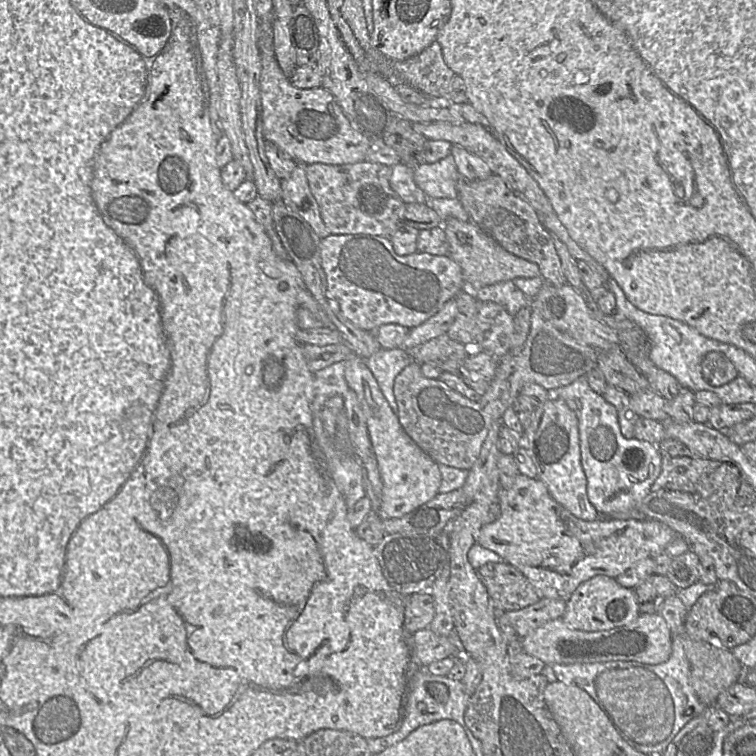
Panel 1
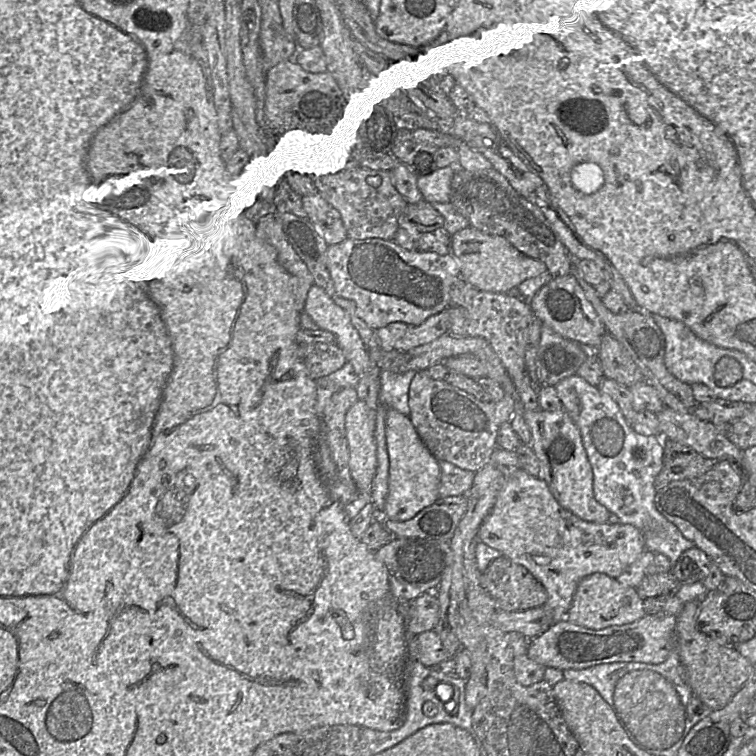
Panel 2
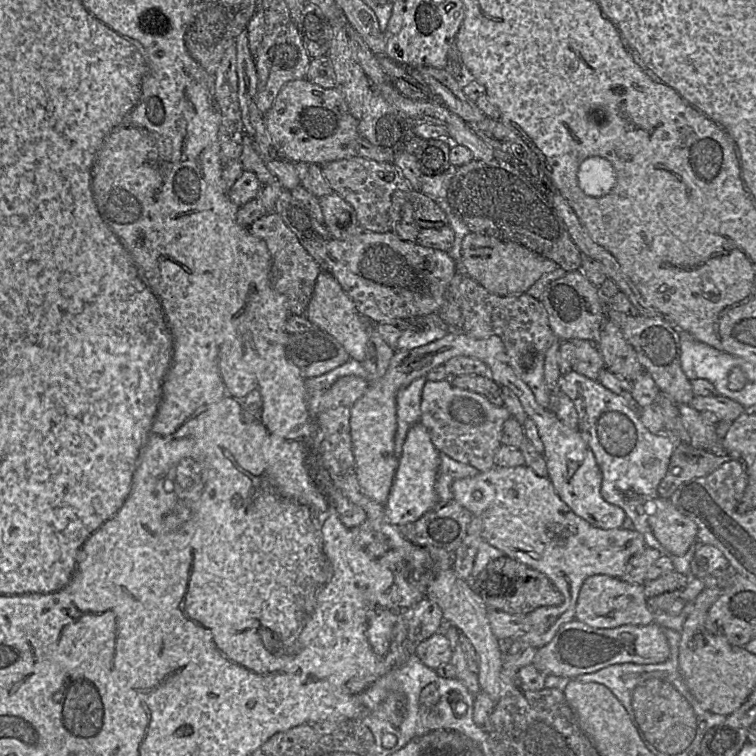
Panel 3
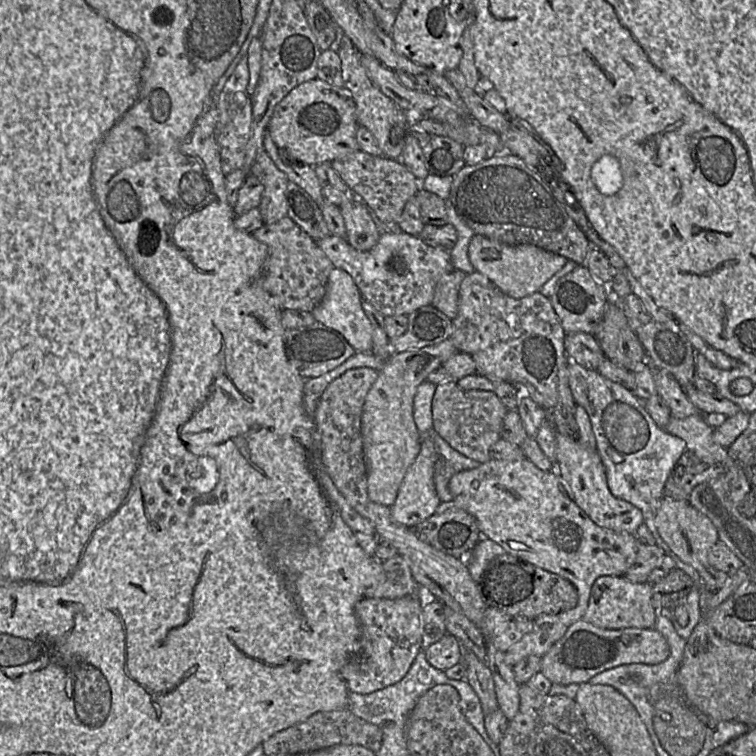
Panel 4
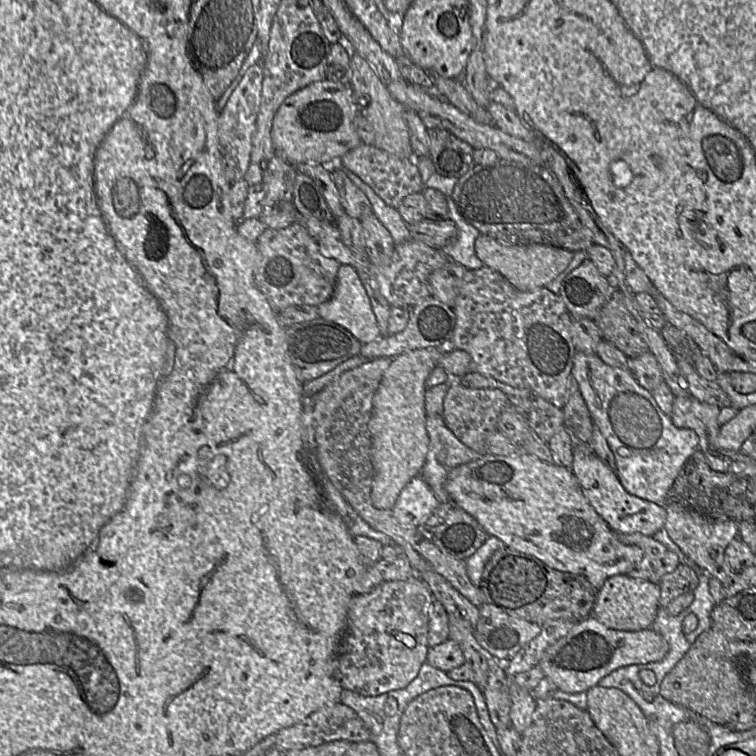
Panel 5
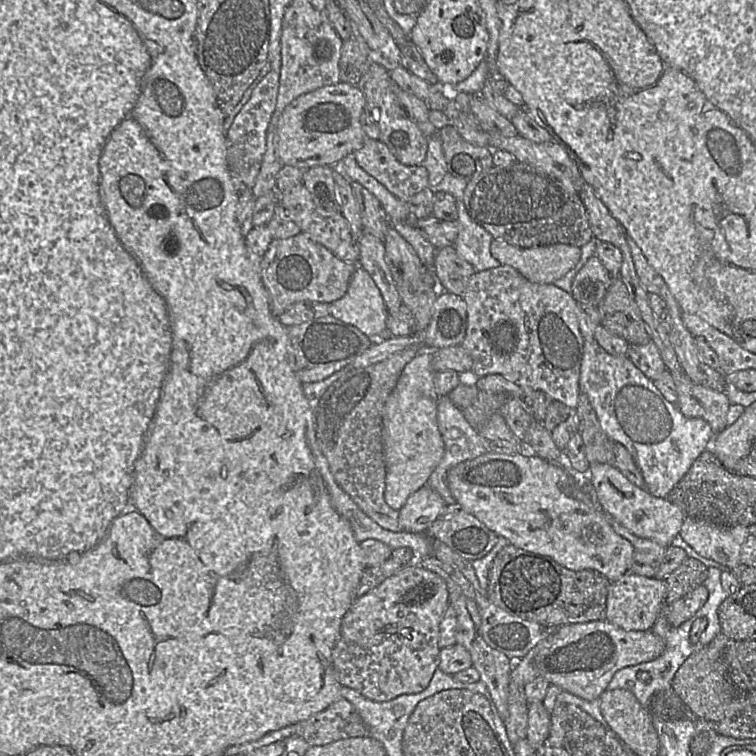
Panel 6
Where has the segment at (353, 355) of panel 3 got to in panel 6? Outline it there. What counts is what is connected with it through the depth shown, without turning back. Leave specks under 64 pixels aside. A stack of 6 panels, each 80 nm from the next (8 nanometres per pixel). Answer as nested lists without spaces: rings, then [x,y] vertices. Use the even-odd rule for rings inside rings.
[[[362,267],[353,273],[346,294],[332,302],[329,315],[350,324],[368,336],[372,343],[381,343],[379,335],[387,329],[387,307],[382,294],[370,274]]]

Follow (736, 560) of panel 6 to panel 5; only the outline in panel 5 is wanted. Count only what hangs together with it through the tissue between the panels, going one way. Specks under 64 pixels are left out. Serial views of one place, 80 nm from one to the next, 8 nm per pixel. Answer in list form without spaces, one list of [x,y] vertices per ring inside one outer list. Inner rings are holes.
[[[666,503],[664,506],[666,520],[663,529],[687,557],[702,568],[711,578],[718,579],[722,584],[732,573],[737,572],[731,570],[725,562],[726,548],[733,541],[741,541],[736,522],[703,516],[676,503]]]

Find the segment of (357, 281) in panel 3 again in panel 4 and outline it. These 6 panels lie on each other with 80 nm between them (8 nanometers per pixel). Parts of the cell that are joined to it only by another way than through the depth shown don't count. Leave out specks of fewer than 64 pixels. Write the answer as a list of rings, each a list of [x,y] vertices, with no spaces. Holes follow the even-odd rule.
[[[382,233],[377,244],[368,251],[359,251],[345,238],[334,234],[317,242],[334,268],[348,272],[357,285],[363,301],[368,302],[384,317],[409,315],[413,311],[432,304],[434,290],[439,279],[453,269],[449,251],[425,244],[418,236],[406,233]]]

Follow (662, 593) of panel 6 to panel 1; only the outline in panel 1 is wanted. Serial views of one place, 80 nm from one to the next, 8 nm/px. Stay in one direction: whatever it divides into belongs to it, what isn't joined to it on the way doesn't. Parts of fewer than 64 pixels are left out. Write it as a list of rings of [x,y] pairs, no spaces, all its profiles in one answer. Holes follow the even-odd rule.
[[[596,575],[577,586],[566,601],[562,620],[573,629],[594,632],[629,624],[639,614],[636,595],[632,588],[621,586],[615,578]]]

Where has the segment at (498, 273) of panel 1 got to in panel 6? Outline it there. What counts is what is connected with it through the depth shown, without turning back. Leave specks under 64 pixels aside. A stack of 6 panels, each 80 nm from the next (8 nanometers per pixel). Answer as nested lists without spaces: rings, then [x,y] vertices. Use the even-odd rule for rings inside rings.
[[[495,239],[490,251],[501,265],[511,266],[529,281],[540,284],[563,277],[581,256],[581,248],[566,244],[521,248]]]

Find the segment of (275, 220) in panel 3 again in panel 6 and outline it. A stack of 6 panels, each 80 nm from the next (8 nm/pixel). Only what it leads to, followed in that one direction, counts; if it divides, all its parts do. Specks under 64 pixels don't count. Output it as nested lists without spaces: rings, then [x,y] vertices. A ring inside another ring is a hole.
[[[304,233],[287,239],[273,239],[261,257],[260,266],[261,280],[269,296],[271,312],[276,318],[297,302],[332,303],[342,298],[358,267],[357,263],[341,260]]]

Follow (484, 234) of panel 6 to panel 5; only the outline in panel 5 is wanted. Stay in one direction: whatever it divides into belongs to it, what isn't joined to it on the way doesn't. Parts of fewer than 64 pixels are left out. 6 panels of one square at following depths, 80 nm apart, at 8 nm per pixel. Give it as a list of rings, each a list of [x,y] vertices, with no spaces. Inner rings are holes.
[[[447,197],[450,220],[458,228],[458,237],[455,243],[446,250],[447,257],[468,270],[477,270],[484,267],[483,262],[475,253],[475,241],[481,233],[470,225],[461,215],[455,202]]]

